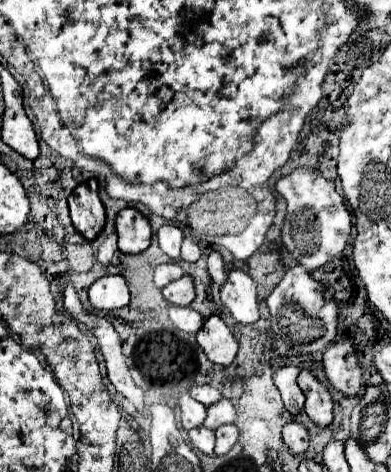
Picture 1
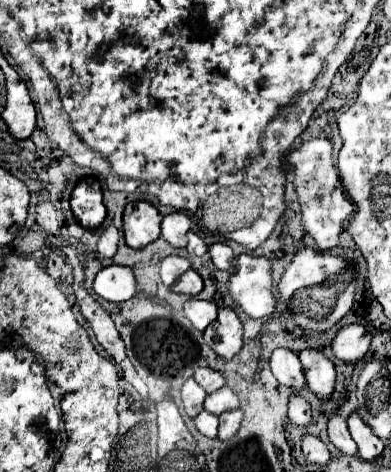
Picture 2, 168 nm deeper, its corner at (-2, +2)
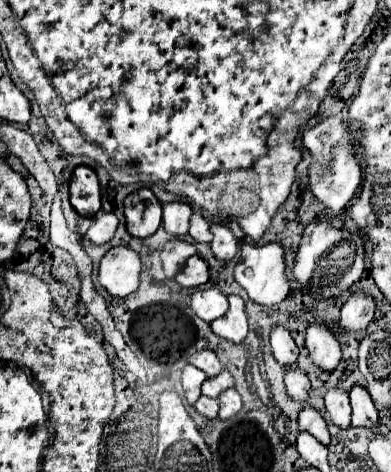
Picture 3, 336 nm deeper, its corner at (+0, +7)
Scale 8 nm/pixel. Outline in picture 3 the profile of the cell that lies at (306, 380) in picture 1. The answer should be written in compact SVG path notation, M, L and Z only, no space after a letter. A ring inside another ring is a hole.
M311 324L307 328L305 348L309 350L313 364L321 366L323 370L333 370L341 360L341 344L335 338L333 330L325 324Z

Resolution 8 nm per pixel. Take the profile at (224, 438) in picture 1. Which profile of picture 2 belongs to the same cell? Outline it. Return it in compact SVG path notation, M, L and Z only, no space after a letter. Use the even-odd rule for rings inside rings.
M235 409L233 413L223 413L219 417L219 437L229 439L231 435L235 435L239 431L239 423L241 423L241 409Z

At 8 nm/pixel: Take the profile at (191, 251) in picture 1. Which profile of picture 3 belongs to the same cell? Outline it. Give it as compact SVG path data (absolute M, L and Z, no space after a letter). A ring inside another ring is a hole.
M195 212L191 216L191 228L189 228L189 236L195 240L195 242L209 242L213 236L209 232L209 222L199 214Z

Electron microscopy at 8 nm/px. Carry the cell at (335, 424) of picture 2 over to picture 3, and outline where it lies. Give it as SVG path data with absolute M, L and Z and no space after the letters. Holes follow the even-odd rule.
M331 388L325 392L325 408L327 408L333 424L337 424L339 428L351 426L349 394L343 388Z

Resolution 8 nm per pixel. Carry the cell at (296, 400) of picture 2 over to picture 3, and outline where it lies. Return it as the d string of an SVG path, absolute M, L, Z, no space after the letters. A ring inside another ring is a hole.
M285 366L285 386L287 386L287 394L295 400L307 400L309 398L309 376L297 368L297 366Z

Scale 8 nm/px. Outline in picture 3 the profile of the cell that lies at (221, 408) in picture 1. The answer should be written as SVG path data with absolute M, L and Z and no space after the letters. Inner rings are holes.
M223 370L221 374L217 374L213 378L207 378L203 382L203 394L211 396L211 398L217 398L223 390L227 390L231 386L233 386L233 376L231 376L229 370Z

